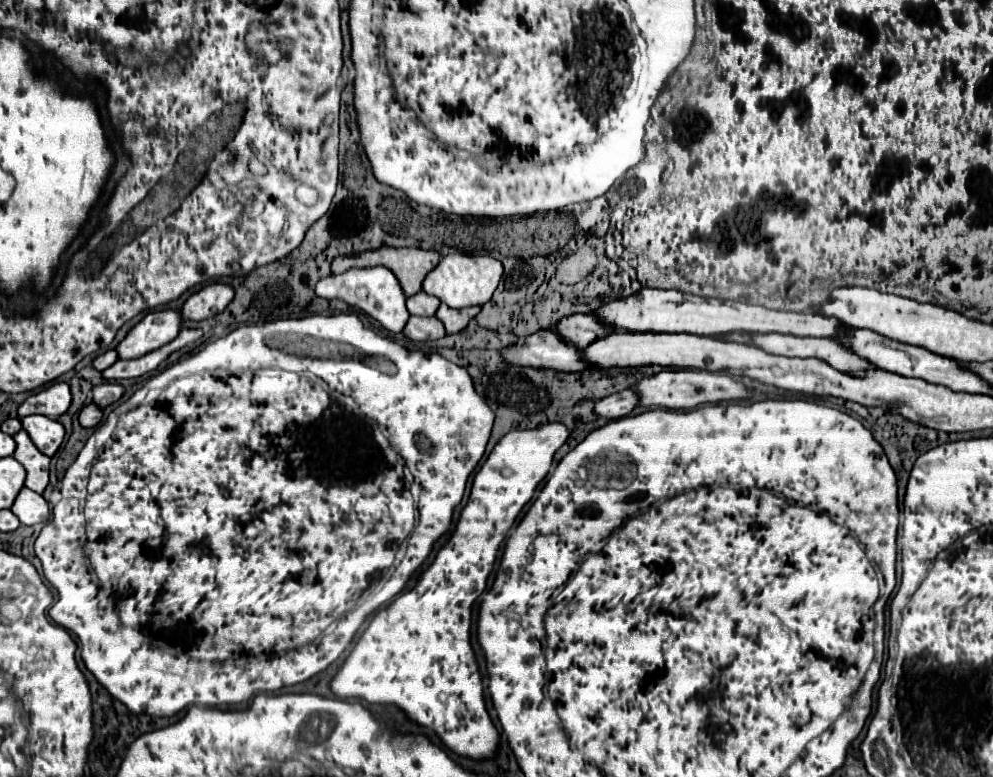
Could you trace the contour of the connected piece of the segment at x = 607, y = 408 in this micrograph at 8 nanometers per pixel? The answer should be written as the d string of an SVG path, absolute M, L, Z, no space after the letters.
M625 389L625 391L613 393L613 395L597 401L595 413L601 417L607 417L607 419L621 419L639 407L637 401L639 401L639 395L631 389Z

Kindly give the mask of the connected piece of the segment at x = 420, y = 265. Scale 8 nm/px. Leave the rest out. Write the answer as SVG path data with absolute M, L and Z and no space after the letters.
M381 247L375 251L363 251L359 255L337 257L331 265L333 273L343 273L351 267L375 267L383 265L395 273L399 285L407 297L421 291L421 283L425 275L435 269L441 255L437 251L425 249L395 249L395 247Z

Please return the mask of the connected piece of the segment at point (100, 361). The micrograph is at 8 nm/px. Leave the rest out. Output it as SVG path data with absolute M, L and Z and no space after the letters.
M109 349L109 351L101 353L101 355L99 355L99 357L93 361L93 367L95 367L97 371L103 371L103 369L107 369L109 365L113 365L117 359L119 359L117 351L115 351L115 349Z

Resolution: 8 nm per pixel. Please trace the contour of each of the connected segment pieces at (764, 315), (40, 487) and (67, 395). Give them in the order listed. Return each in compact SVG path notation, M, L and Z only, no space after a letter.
M643 289L627 299L617 299L603 305L597 311L603 321L615 325L619 331L669 331L669 333L695 333L695 335L721 335L731 331L749 333L791 333L797 337L829 337L833 339L839 329L845 329L843 321L837 317L823 317L821 313L787 313L771 311L765 307L755 307L739 301L703 299L697 295L681 291L659 291Z
M21 429L15 437L17 449L13 453L13 457L25 467L27 471L27 479L25 479L25 487L35 491L35 493L43 493L47 483L49 483L49 457L43 455L31 441L29 435Z
M59 381L49 385L47 389L27 397L23 401L23 405L19 407L19 417L27 417L27 415L45 415L49 419L57 419L59 415L63 415L71 405L71 391L69 385Z

